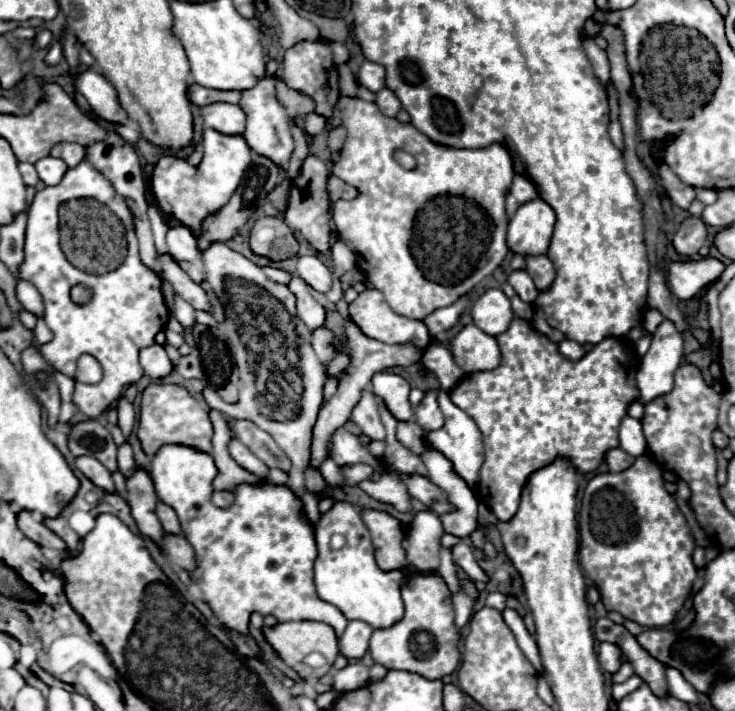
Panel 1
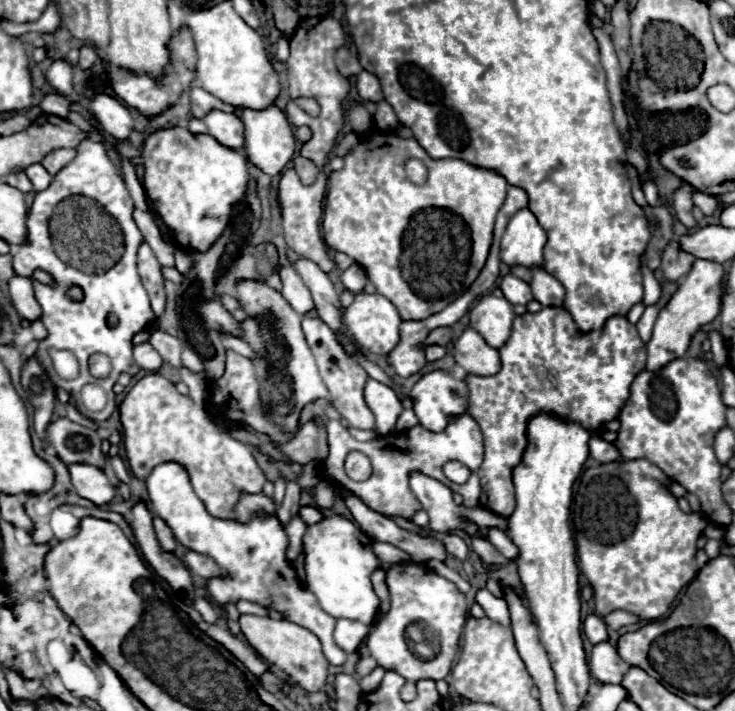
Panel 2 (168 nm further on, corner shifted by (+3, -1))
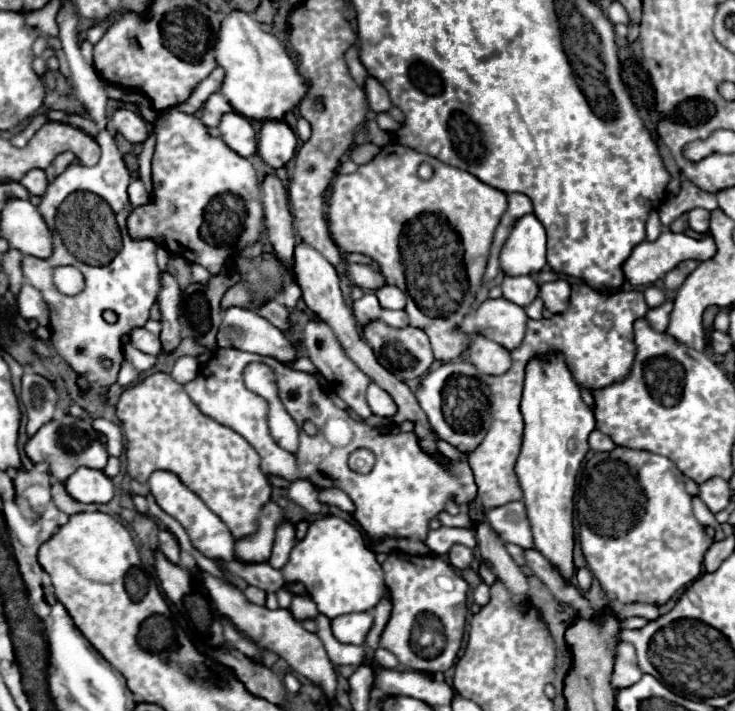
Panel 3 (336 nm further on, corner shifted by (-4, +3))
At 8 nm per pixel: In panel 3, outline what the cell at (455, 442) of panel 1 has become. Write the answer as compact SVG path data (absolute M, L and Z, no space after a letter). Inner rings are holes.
M219 348L217 354L213 354L213 358L201 368L201 374L185 384L185 392L203 414L235 430L257 450L261 456L261 470L265 474L283 476L291 482L297 478L309 478L317 488L335 486L347 492L357 506L353 512L355 520L373 538L401 536L423 542L429 534L431 518L435 518L445 508L449 496L455 496L459 504L467 506L477 500L477 484L467 460L439 460L423 452L415 432L391 432L389 426L371 428L364 421L354 420L346 410L337 406L333 408L331 398L325 390L321 390L321 384L317 384L311 374L295 372L275 358L243 352L237 348ZM215 360L219 366L215 366ZM257 360L273 368L277 376L279 398L297 426L303 428L303 424L311 420L319 430L317 436L307 436L301 430L299 450L295 454L283 450L269 436L269 404L265 398L253 394L243 384L243 368ZM311 402L317 406L317 410L309 410ZM355 448L367 448L375 454L375 466L369 474L359 474L349 468L347 458Z

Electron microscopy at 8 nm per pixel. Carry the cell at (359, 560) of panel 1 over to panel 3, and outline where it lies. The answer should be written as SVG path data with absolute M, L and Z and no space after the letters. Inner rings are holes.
M337 516L313 520L307 536L295 544L289 562L281 572L287 582L301 582L317 602L319 612L329 618L373 610L385 588L383 568L377 562L375 552L367 546L363 534L353 524Z

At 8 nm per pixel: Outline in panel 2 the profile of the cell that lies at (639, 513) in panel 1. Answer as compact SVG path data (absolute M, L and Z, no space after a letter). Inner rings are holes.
M620 460L620 462L610 462L610 464L598 464L598 466L590 466L584 470L584 474L580 476L580 484L578 484L578 492L574 496L574 508L572 508L572 520L574 520L574 530L576 530L576 548L578 548L578 566L582 570L582 574L588 578L592 590L594 590L594 602L596 602L596 614L606 616L614 610L628 610L636 616L640 616L642 620L658 620L662 618L672 600L678 596L678 592L696 576L696 540L698 534L706 528L708 520L706 516L698 514L686 514L678 508L678 502L674 498L674 494L670 492L670 478L650 460Z

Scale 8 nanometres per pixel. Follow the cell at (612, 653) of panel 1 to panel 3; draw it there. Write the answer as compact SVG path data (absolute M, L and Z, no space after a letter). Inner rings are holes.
M617 642L615 646L615 668L611 674L611 686L615 690L627 688L629 684L635 684L641 678L641 668L637 666L635 648L627 642Z

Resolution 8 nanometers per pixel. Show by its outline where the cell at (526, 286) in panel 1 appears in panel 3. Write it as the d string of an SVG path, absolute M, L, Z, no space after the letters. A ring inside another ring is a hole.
M505 276L501 290L507 300L513 300L519 306L527 306L539 296L539 286L531 276Z

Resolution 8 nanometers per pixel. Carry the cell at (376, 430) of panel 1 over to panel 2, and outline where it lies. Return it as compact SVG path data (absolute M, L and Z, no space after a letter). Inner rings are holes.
M304 318L302 320L302 330L304 330L308 346L314 354L314 358L316 358L320 376L322 376L324 384L328 386L328 390L330 390L330 400L332 400L334 408L340 412L340 416L344 420L348 420L350 426L372 430L374 428L374 414L370 412L370 408L364 402L364 384L368 380L366 370L360 364L356 364L356 360L350 358L344 352L344 348L336 342L334 332L320 318Z

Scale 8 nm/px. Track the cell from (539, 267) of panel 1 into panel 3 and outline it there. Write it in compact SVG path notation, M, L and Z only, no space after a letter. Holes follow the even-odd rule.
M565 278L547 282L541 286L541 300L545 302L545 308L553 314L565 312L565 308L569 306L569 294L571 294L571 284Z

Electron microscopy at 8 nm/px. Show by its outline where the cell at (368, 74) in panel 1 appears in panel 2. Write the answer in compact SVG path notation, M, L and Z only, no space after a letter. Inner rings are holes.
M362 70L358 76L356 76L356 90L358 90L358 96L362 100L368 100L368 102L382 102L384 96L382 96L382 90L380 90L380 82L374 74Z

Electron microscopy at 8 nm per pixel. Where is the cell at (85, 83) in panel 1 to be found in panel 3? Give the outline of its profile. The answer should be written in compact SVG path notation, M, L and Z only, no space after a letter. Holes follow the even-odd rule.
M117 108L117 110L113 112L113 116L109 118L109 122L111 122L111 126L113 126L121 136L125 136L131 144L145 142L145 138L149 136L149 130L147 130L147 126L145 126L145 120L143 120L137 112L133 112L133 110L129 110L129 108Z

